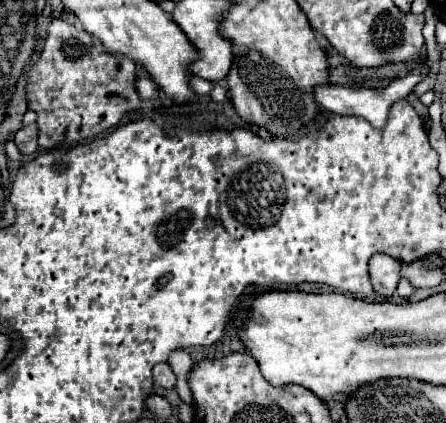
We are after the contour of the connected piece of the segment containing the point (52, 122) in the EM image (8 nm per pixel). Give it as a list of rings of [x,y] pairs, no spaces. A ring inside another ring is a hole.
[[[55,19],[47,27],[47,35],[41,45],[37,63],[31,67],[27,79],[27,101],[29,109],[37,113],[39,125],[39,145],[43,149],[53,149],[61,143],[81,143],[89,137],[101,135],[121,123],[121,119],[139,107],[139,95],[135,91],[135,63],[125,55],[109,53],[103,43],[89,35],[87,31]]]

